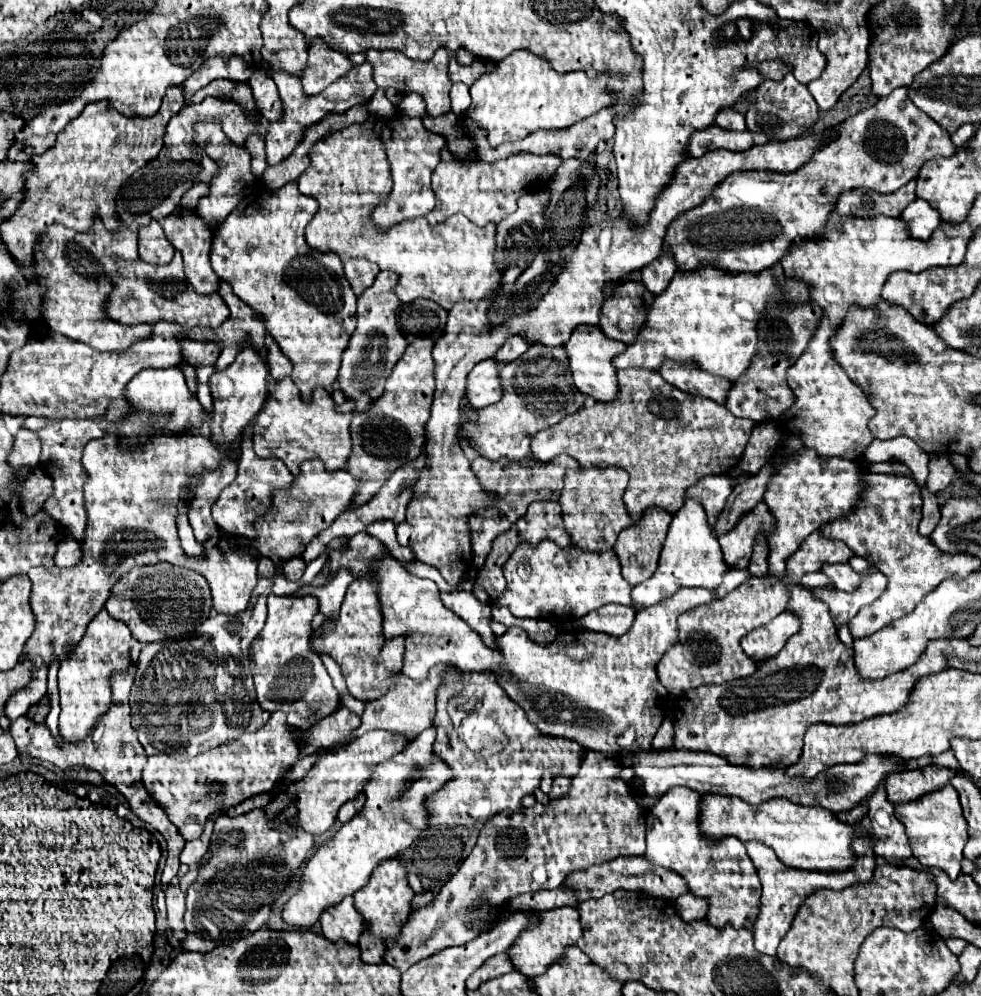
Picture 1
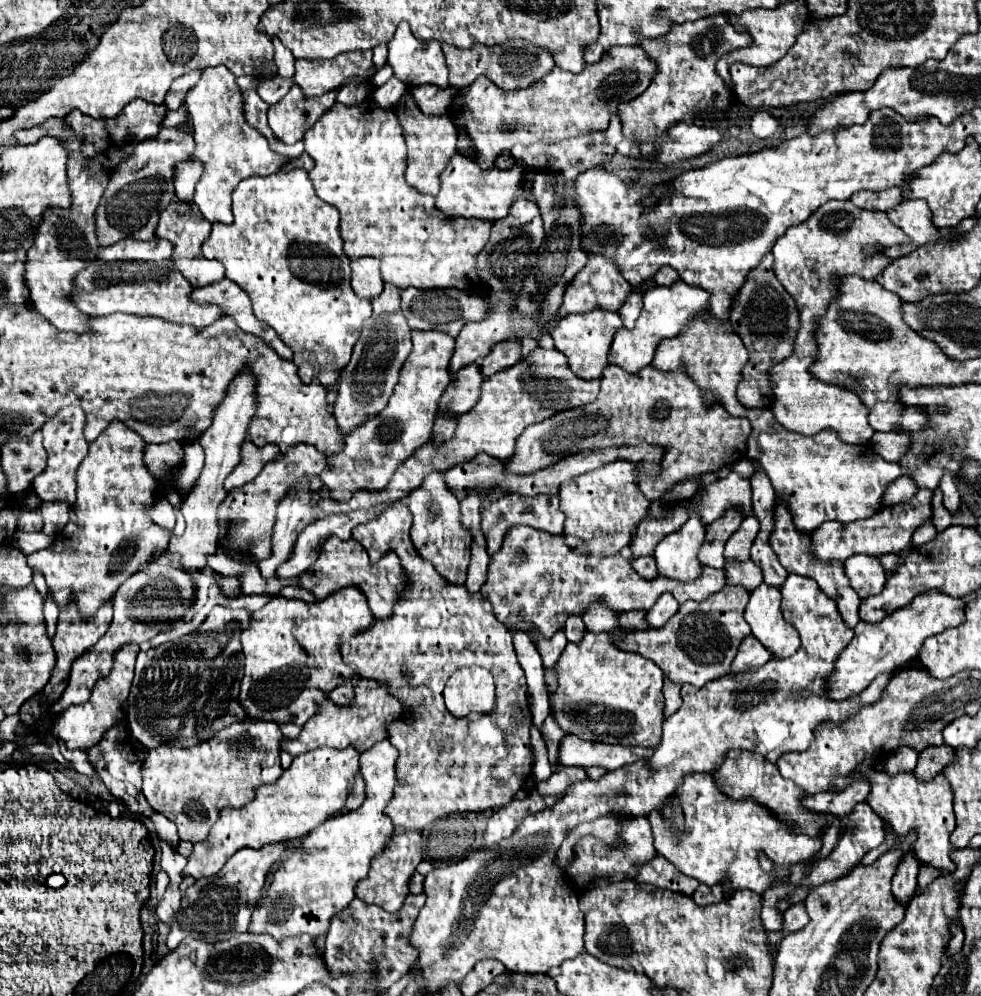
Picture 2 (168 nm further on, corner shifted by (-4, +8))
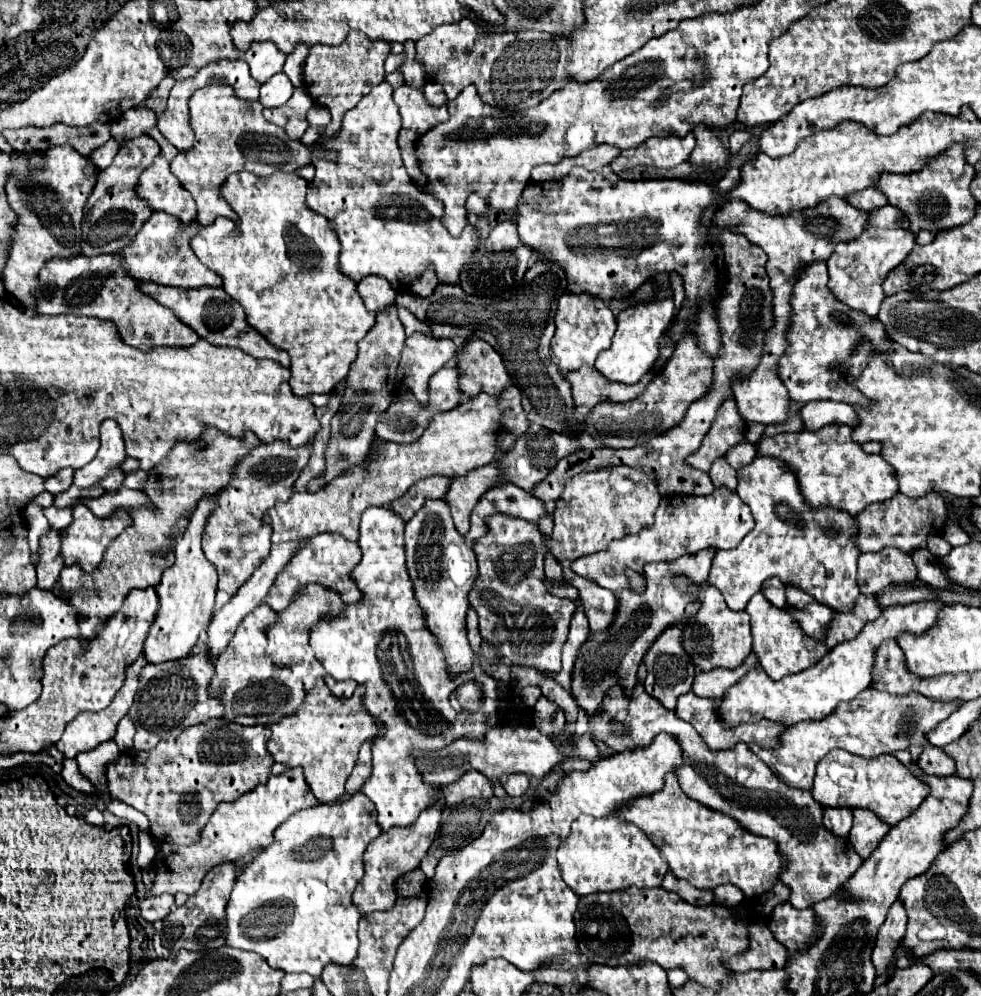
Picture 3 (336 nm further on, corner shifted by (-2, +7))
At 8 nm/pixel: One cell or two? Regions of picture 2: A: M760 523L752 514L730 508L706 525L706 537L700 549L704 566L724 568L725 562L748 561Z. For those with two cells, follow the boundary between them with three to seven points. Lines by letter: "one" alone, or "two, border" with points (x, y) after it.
A: two, border (746, 514), (738, 527), (724, 542), (723, 557), (725, 561)

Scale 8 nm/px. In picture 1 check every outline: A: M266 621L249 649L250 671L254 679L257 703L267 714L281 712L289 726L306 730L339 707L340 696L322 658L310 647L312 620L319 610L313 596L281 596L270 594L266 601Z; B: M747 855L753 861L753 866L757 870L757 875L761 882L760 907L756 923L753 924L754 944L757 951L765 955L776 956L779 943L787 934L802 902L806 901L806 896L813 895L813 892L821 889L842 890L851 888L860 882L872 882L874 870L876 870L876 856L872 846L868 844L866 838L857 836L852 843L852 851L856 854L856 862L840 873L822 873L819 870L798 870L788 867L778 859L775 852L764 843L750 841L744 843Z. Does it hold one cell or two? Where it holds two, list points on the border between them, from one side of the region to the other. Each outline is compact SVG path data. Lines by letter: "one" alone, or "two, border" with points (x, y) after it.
A: one
B: one

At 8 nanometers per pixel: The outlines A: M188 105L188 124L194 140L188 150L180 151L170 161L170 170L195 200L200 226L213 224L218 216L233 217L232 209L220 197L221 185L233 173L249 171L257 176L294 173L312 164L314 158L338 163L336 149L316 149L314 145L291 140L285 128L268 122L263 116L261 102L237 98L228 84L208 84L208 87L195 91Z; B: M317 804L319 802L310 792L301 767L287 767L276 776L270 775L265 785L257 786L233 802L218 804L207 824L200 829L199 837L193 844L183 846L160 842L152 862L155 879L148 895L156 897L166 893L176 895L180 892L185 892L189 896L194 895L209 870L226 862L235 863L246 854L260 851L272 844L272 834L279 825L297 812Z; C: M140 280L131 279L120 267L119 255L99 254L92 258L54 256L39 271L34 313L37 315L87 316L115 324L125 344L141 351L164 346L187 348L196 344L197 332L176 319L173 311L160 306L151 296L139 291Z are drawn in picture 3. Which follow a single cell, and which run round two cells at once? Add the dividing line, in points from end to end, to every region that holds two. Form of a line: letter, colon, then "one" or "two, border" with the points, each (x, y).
A: one
B: one
C: one

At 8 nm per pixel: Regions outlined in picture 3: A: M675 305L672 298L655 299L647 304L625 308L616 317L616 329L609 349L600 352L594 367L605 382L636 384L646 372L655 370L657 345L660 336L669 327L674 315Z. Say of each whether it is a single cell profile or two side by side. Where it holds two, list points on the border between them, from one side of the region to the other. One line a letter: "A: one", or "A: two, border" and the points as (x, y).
A: one

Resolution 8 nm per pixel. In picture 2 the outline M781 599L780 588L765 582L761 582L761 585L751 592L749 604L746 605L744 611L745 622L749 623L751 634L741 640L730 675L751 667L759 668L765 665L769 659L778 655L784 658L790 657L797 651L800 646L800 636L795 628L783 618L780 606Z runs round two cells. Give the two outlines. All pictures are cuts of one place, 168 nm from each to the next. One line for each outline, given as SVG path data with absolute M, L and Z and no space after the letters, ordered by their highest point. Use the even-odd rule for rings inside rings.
M761 582L751 592L749 604L744 611L745 622L749 623L751 634L772 652L772 657L790 657L800 646L800 636L781 612L779 587Z
M753 634L747 635L739 644L736 658L732 664L730 675L745 671L747 668L759 668L772 658L772 652L764 647L761 641L757 640Z

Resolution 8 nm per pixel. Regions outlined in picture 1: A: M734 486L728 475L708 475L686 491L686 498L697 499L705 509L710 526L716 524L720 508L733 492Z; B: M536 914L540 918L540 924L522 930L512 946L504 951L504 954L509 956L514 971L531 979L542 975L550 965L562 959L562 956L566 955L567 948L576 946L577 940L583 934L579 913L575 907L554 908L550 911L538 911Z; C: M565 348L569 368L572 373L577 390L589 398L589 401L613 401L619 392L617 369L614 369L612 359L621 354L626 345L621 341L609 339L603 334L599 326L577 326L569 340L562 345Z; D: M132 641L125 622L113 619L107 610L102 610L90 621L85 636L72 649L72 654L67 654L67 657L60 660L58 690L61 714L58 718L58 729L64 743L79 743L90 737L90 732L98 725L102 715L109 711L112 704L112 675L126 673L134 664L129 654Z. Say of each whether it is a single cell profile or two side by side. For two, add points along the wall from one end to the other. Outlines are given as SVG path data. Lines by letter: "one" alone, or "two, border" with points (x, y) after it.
A: one
B: one
C: one
D: one

